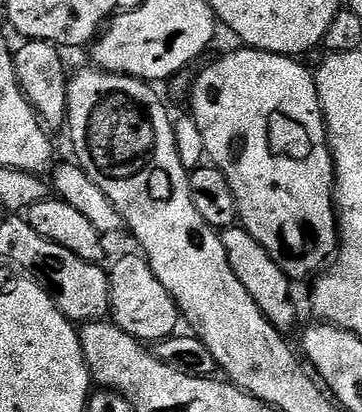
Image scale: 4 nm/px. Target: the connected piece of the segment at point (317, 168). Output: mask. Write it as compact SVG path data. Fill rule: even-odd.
M238 47L238 52L229 52L226 56L218 58L214 64L209 64L197 76L193 84L193 93L189 96L188 111L193 117L195 126L199 126L199 134L203 134L203 146L206 157L211 161L212 167L220 170L231 182L231 190L235 194L237 215L240 227L245 228L267 254L271 254L273 261L285 271L290 281L308 281L316 277L330 263L331 257L339 247L339 229L337 227L337 206L335 193L337 190L337 175L333 172L333 151L329 148L329 131L325 129L325 119L321 113L321 103L317 93L317 81L312 71L301 65L300 59L292 56L280 56L270 52L256 52L254 48Z

